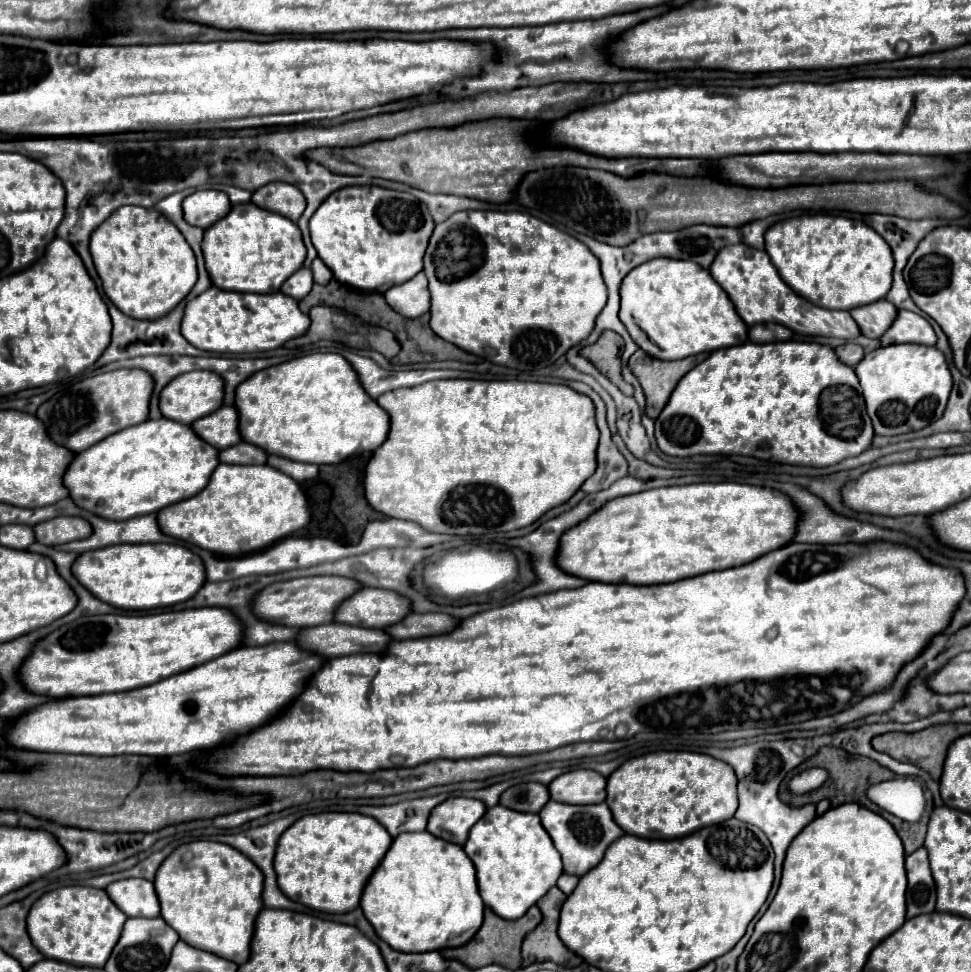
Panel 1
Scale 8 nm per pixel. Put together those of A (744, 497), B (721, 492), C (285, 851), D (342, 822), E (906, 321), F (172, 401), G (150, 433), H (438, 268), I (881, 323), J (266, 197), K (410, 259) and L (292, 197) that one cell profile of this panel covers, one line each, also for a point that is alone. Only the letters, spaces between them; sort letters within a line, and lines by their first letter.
A B
C D
E
F
G
H
I
J L
K

